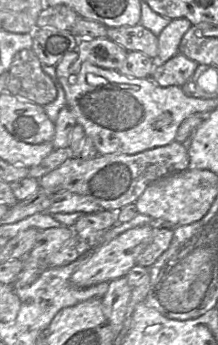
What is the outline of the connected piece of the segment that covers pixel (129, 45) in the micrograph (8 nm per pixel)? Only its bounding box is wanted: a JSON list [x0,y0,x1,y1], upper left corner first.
[107,25,158,61]

